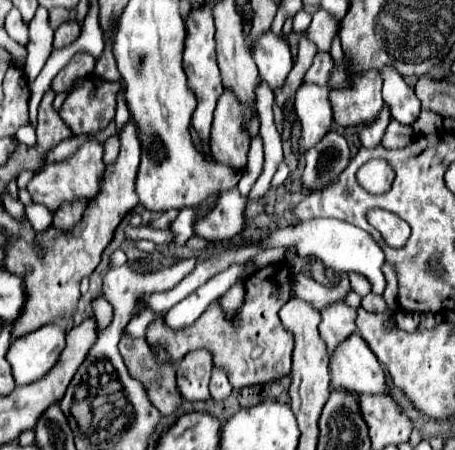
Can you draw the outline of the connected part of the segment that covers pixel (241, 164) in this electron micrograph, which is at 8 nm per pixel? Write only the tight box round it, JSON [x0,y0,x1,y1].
[210,89,250,171]

